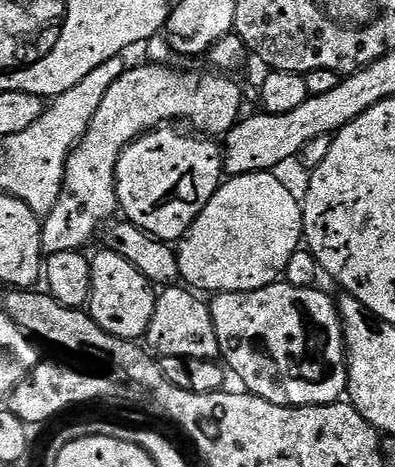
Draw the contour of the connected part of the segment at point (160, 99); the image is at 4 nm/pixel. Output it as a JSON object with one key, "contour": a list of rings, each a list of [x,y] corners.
{"contour":[[[149,63],[146,67],[130,66],[123,73],[123,77],[119,77],[119,81],[115,81],[115,85],[111,85],[111,89],[107,89],[103,102],[99,104],[99,109],[95,109],[95,117],[91,119],[87,133],[77,142],[73,152],[67,157],[61,196],[59,201],[55,201],[49,214],[44,216],[41,224],[42,252],[46,256],[51,256],[64,251],[81,251],[96,235],[98,238],[102,228],[119,211],[117,206],[119,157],[123,153],[123,149],[130,147],[145,132],[173,121],[169,119],[189,119],[190,125],[193,126],[190,128],[209,137],[224,137],[229,134],[231,128],[238,123],[242,115],[241,87],[235,80],[228,79],[225,75],[188,75],[185,71],[164,67],[161,63]]]}

